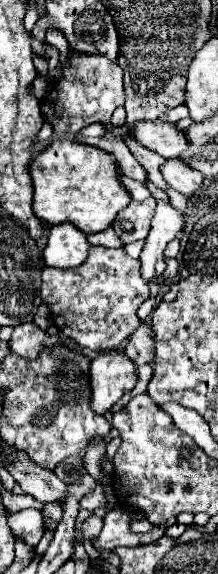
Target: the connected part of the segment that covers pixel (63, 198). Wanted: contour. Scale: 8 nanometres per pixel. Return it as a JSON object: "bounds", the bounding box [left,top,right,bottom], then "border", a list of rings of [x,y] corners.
{"bounds":[29,138,131,234],"border":[[[57,138],[39,152],[29,166],[33,178],[33,212],[49,224],[69,222],[85,234],[95,234],[111,226],[117,212],[127,208],[131,194],[119,180],[119,168],[113,156],[105,150],[79,144],[71,138]]]}

